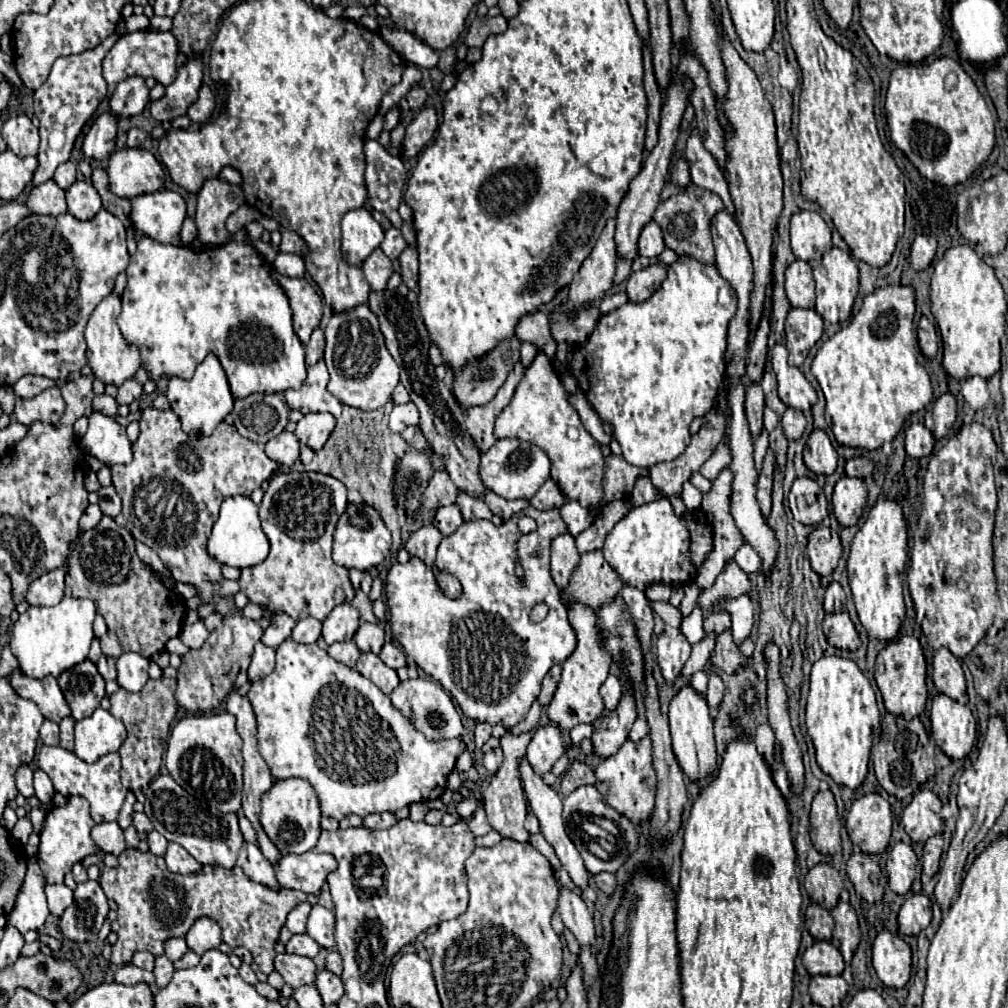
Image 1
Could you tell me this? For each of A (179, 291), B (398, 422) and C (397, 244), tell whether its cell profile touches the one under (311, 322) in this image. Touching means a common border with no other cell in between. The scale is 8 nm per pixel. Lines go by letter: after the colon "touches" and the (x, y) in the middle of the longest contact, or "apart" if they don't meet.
A: touches (289, 306)
B: apart
C: apart

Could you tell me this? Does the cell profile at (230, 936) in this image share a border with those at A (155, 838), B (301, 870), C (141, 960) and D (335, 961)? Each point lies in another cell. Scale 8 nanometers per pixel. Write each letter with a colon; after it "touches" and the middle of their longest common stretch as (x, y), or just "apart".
A: touches (155, 854)
B: touches (294, 889)
C: touches (143, 950)
D: apart

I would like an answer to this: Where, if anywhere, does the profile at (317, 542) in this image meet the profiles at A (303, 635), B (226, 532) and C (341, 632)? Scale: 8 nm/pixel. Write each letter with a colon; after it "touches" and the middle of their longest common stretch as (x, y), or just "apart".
A: touches (310, 616)
B: touches (266, 538)
C: touches (334, 607)

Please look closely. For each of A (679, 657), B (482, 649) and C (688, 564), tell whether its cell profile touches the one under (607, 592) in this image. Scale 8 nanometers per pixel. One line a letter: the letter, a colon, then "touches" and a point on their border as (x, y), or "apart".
A: apart
B: touches (562, 601)
C: touches (612, 568)

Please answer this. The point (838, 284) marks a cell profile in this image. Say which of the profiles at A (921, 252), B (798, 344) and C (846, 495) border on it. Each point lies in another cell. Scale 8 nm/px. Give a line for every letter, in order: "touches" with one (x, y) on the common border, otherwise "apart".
A: apart
B: touches (819, 315)
C: apart

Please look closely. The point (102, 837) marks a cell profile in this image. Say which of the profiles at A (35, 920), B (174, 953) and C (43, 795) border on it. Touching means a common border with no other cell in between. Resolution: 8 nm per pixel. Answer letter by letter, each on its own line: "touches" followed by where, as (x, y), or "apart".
A: apart
B: apart
C: apart

